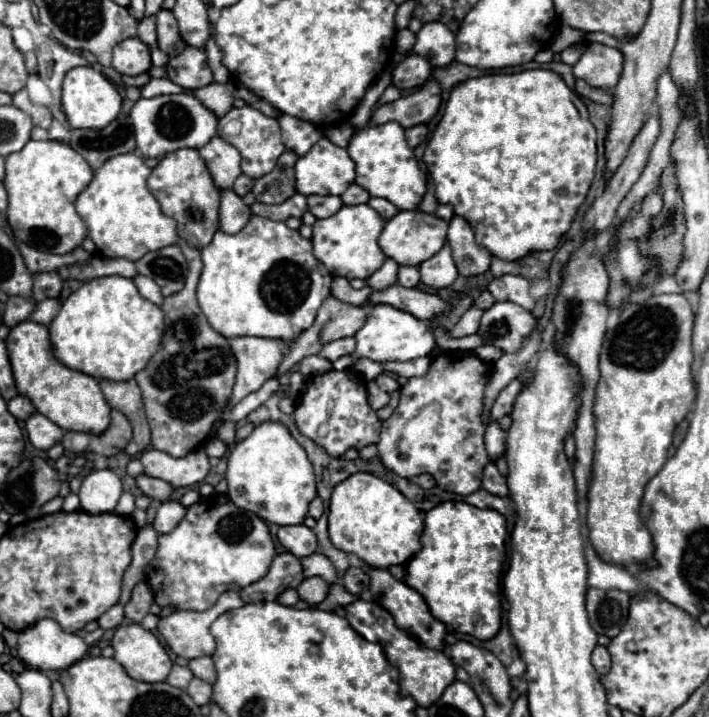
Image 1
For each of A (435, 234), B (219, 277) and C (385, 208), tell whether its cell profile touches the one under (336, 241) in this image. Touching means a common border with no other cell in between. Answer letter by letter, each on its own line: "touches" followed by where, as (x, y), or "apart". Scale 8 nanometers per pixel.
A: touches (378, 243)
B: touches (318, 258)
C: touches (377, 212)

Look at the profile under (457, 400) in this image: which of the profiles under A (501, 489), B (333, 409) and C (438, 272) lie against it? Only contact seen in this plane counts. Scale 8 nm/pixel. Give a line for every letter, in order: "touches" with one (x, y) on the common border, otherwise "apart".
A: touches (482, 474)
B: touches (380, 432)
C: apart

